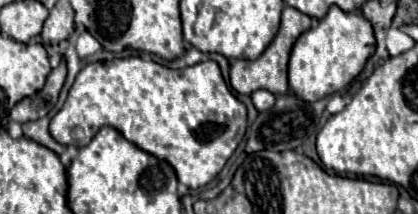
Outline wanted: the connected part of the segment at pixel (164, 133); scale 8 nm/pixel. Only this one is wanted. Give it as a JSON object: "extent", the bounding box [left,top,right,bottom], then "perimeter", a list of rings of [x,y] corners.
{"extent":[50,55,246,190],"perimeter":[[[135,55],[92,62],[84,66],[72,84],[62,110],[58,110],[56,116],[50,120],[52,138],[60,144],[76,148],[86,146],[102,126],[112,126],[120,130],[138,148],[170,162],[170,166],[176,170],[178,180],[196,190],[200,186],[206,186],[224,168],[224,164],[244,138],[246,106],[230,92],[222,78],[220,66],[214,60],[200,62],[182,70],[172,70],[154,60],[144,60]]]}

